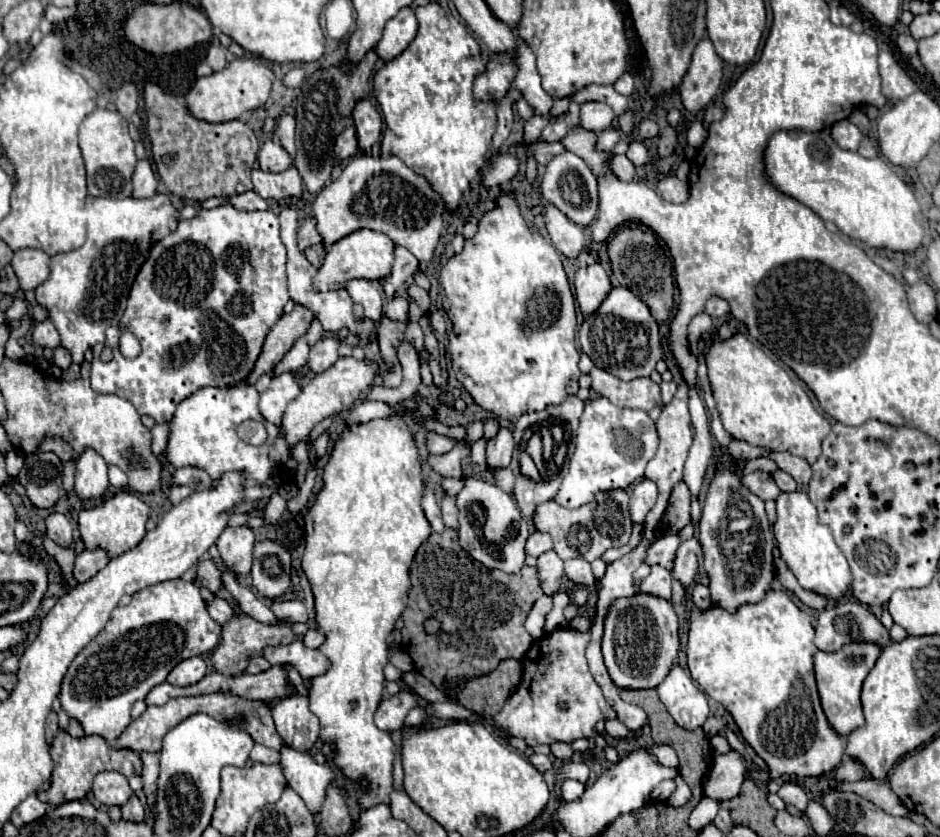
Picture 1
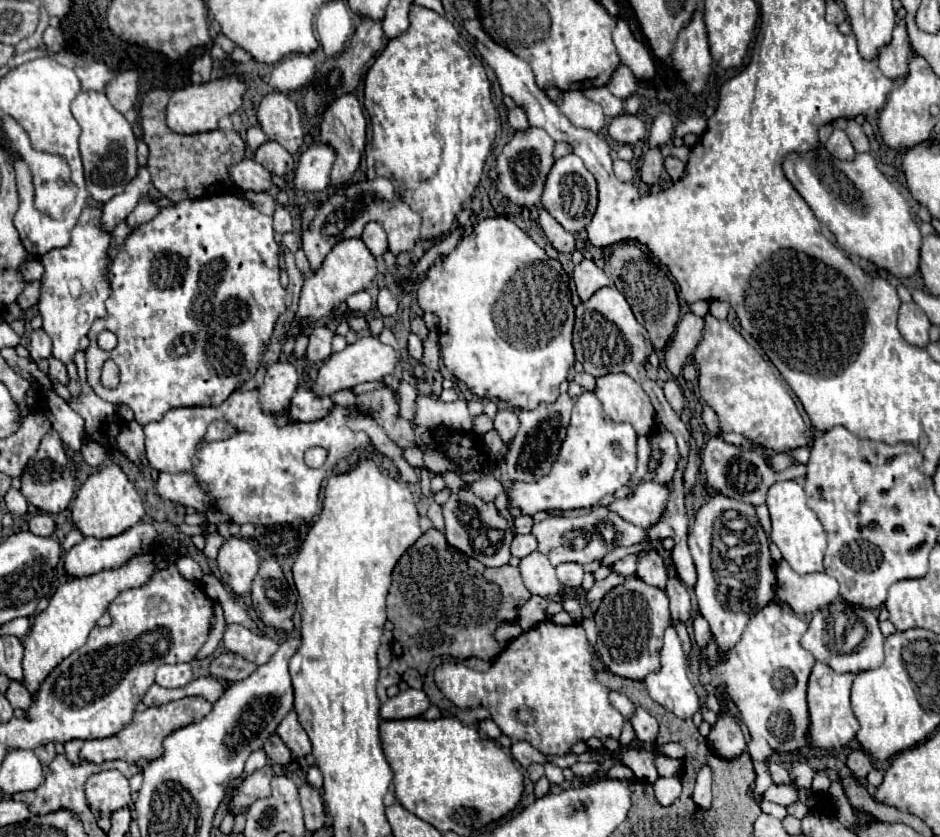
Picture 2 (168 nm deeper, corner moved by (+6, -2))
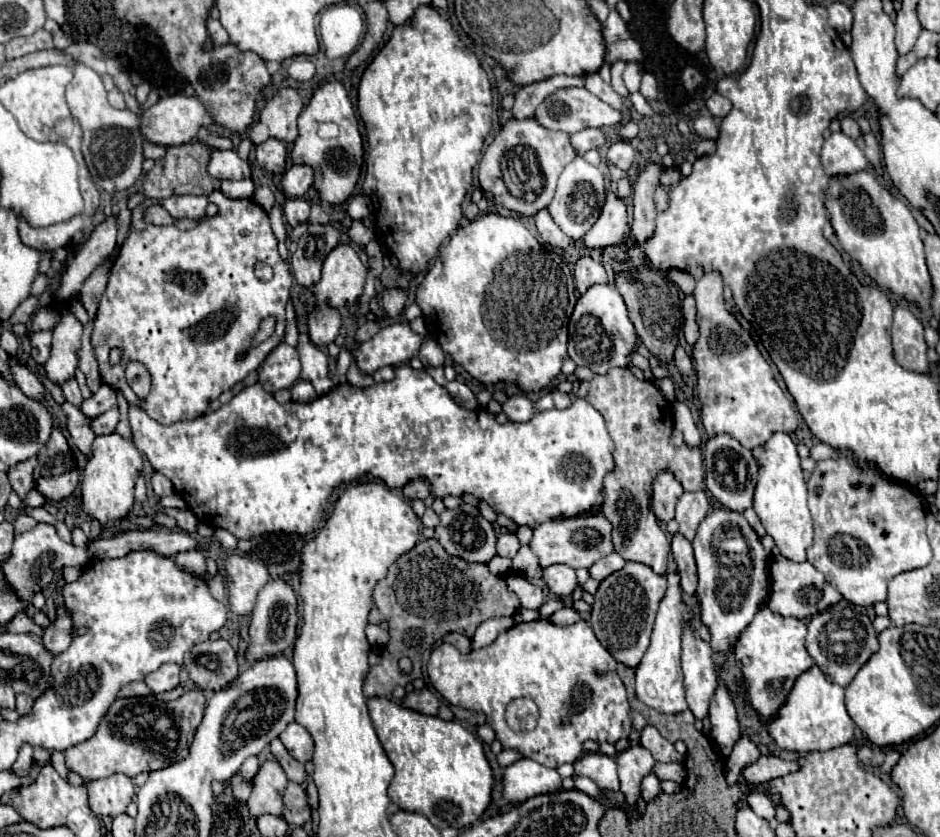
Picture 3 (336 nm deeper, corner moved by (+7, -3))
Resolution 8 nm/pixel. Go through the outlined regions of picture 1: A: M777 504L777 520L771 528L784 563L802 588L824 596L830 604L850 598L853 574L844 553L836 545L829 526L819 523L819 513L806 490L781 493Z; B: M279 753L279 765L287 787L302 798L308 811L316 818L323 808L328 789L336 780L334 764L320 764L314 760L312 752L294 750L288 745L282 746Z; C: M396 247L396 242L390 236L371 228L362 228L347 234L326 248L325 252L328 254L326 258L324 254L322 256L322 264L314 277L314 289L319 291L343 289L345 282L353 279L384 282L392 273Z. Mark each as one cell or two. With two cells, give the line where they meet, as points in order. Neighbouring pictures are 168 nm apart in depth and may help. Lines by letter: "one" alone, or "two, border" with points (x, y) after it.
A: one
B: one
C: one

